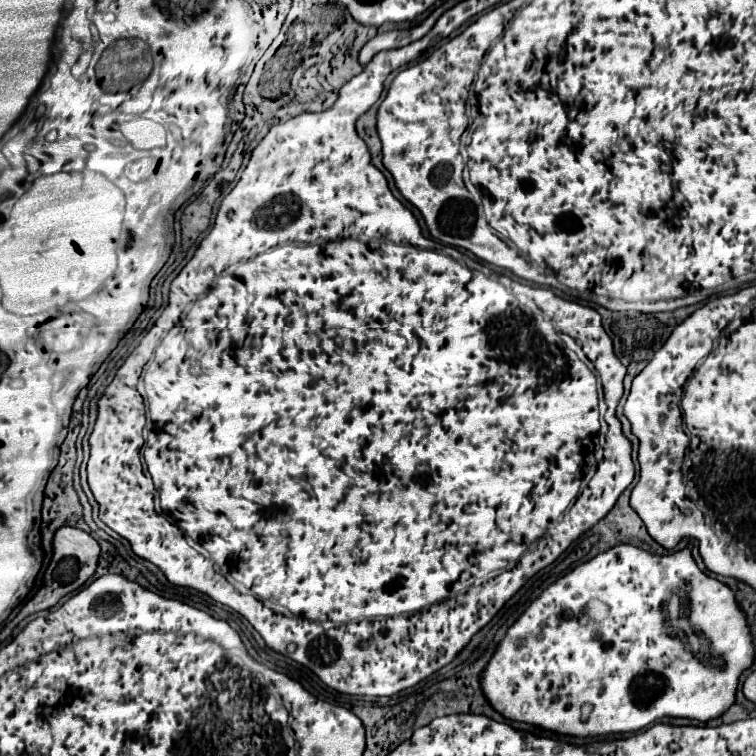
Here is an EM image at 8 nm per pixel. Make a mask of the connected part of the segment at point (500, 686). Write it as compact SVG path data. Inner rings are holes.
M632 544L614 546L608 552L602 552L596 558L576 566L572 572L568 572L566 576L562 576L560 580L550 584L542 592L542 596L538 600L534 600L528 606L528 610L518 618L518 622L508 630L506 638L500 642L496 654L492 656L486 672L482 672L482 678L480 678L482 690L484 690L486 698L492 702L492 706L502 716L506 716L510 720L528 722L528 724L540 726L544 730L552 730L552 732L558 732L558 734L572 734L572 736L600 736L600 734L612 734L612 732L636 732L636 730L648 726L650 722L654 722L654 720L658 720L662 716L694 718L694 720L700 720L700 722L706 722L710 718L718 718L728 706L734 704L734 692L736 692L736 686L738 686L738 676L740 676L742 670L746 670L752 664L752 660L754 660L754 644L752 644L752 638L748 634L750 628L748 628L746 616L738 608L732 590L726 584L722 584L722 582L718 582L714 578L708 578L706 574L702 574L698 570L698 566L696 566L696 562L694 562L694 558L690 554L690 546L684 548L684 550L678 550L678 552L682 552L682 564L684 564L684 598L680 598L678 594L668 592L668 588L652 588L652 572L654 574L664 572L666 562L670 558L644 552L644 550L640 550L640 548L632 546ZM590 598L598 598L598 600L606 602L610 606L610 614L608 614L608 618L604 622L580 626L578 624L578 614L580 614L582 606ZM578 700L582 700L582 702L590 700L590 702L588 704L576 704L576 708L572 710L572 704L578 702Z

